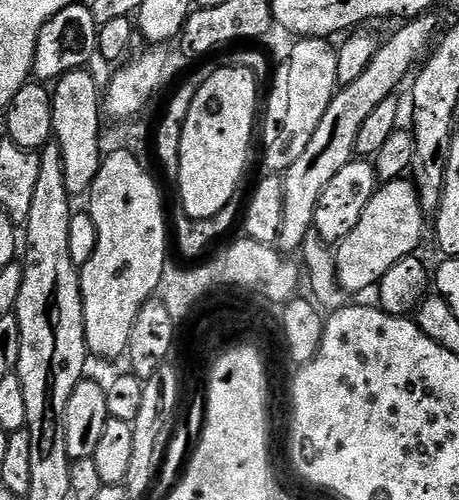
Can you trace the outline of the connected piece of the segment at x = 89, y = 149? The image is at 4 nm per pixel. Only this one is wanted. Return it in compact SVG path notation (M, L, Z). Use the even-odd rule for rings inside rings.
M88 69L73 70L56 79L53 95L53 138L63 160L63 180L71 196L88 195L101 167L101 122L103 123L103 90L97 87Z

